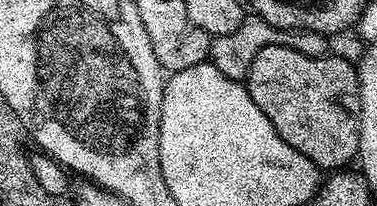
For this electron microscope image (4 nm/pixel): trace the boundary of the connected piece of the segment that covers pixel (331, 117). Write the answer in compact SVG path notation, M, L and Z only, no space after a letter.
M265 46L253 58L245 83L280 138L320 170L346 169L358 157L359 77L352 61L334 54L310 56L285 46Z

